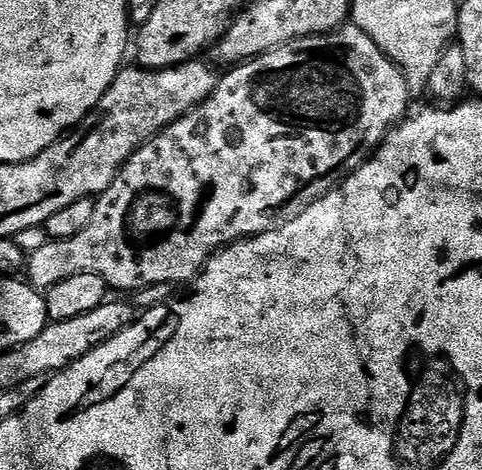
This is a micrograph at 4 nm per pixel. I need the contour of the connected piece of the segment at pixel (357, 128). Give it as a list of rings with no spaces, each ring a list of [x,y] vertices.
[[[343,25],[337,31],[329,31],[327,35],[294,39],[255,59],[247,59],[244,63],[231,66],[227,71],[230,72],[219,78],[216,89],[200,106],[193,107],[184,117],[158,132],[126,162],[112,185],[108,185],[108,189],[97,196],[96,214],[84,230],[71,239],[50,239],[44,249],[36,249],[36,253],[28,256],[24,264],[24,275],[31,287],[45,293],[52,285],[68,277],[76,277],[76,273],[96,273],[96,277],[103,279],[107,288],[114,290],[115,287],[116,290],[127,293],[139,291],[148,285],[189,284],[202,272],[206,262],[229,243],[264,233],[283,217],[293,216],[296,209],[308,207],[316,200],[323,199],[329,191],[335,190],[343,179],[348,178],[377,151],[390,128],[401,123],[411,110],[412,96],[406,74],[378,48],[368,33],[353,25]]]

